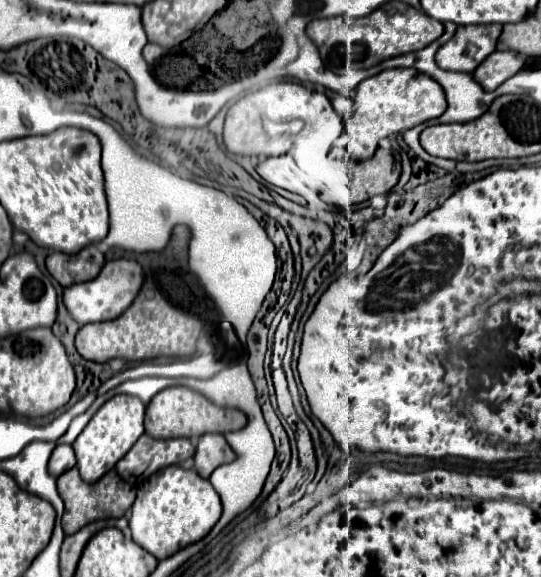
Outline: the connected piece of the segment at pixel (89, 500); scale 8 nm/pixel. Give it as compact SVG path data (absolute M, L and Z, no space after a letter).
M70 468L68 472L64 472L58 478L58 492L66 504L66 512L62 516L62 528L66 534L74 534L78 532L82 526L100 520L100 518L120 518L124 516L124 512L132 506L134 498L136 498L136 490L126 484L114 470L108 472L104 478L100 478L94 484L88 484L80 478L78 468Z

